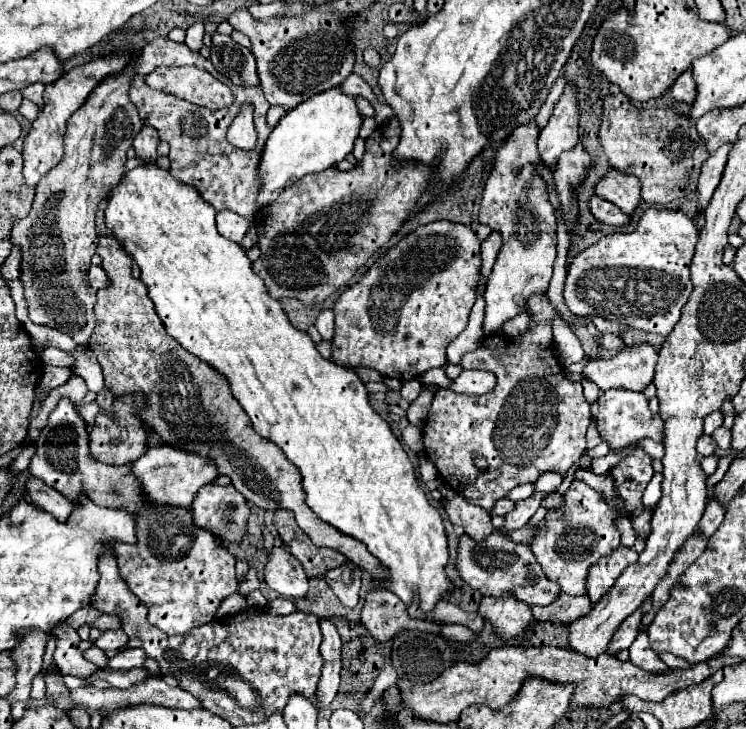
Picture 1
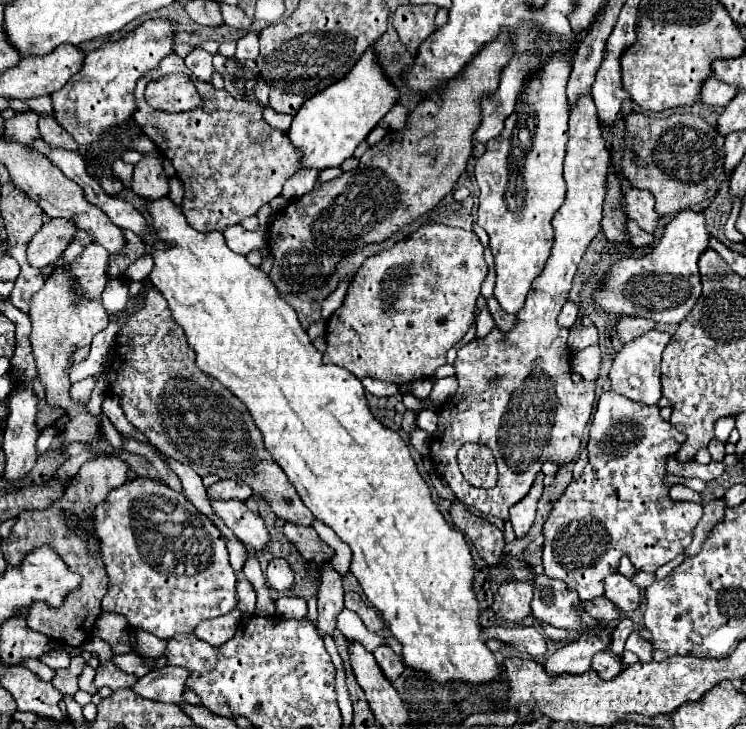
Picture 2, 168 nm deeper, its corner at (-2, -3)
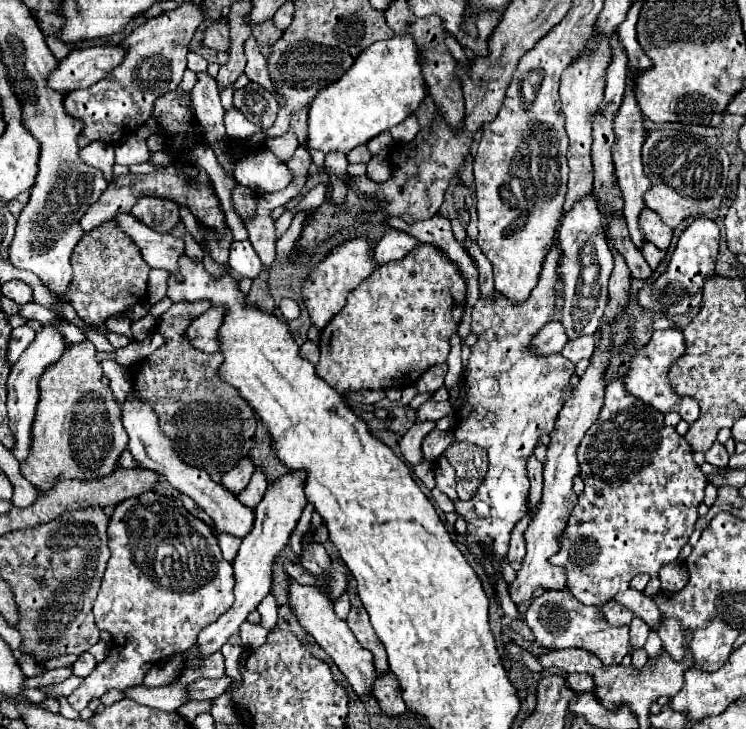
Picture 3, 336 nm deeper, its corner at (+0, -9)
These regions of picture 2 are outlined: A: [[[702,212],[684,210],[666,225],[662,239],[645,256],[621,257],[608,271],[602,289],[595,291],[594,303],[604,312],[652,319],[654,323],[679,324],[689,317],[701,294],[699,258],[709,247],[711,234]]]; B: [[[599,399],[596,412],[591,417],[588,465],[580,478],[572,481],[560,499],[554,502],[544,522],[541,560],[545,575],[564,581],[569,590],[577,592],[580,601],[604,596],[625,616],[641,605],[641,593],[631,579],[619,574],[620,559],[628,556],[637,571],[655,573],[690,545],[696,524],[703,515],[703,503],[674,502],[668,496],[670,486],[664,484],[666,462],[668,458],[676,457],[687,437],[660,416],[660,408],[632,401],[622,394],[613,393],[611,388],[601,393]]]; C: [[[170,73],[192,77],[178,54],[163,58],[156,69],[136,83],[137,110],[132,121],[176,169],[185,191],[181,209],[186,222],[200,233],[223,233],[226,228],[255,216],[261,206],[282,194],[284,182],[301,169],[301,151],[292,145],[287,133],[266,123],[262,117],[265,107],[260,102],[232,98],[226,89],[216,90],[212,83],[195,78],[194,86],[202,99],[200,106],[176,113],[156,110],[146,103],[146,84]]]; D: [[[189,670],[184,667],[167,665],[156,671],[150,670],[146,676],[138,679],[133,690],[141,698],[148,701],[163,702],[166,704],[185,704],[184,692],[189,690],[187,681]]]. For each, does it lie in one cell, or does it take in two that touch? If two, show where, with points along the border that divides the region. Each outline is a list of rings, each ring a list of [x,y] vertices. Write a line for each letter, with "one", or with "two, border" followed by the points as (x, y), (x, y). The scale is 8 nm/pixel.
A: one
B: two, border (618, 571), (610, 573), (604, 579), (603, 595)
C: one
D: one

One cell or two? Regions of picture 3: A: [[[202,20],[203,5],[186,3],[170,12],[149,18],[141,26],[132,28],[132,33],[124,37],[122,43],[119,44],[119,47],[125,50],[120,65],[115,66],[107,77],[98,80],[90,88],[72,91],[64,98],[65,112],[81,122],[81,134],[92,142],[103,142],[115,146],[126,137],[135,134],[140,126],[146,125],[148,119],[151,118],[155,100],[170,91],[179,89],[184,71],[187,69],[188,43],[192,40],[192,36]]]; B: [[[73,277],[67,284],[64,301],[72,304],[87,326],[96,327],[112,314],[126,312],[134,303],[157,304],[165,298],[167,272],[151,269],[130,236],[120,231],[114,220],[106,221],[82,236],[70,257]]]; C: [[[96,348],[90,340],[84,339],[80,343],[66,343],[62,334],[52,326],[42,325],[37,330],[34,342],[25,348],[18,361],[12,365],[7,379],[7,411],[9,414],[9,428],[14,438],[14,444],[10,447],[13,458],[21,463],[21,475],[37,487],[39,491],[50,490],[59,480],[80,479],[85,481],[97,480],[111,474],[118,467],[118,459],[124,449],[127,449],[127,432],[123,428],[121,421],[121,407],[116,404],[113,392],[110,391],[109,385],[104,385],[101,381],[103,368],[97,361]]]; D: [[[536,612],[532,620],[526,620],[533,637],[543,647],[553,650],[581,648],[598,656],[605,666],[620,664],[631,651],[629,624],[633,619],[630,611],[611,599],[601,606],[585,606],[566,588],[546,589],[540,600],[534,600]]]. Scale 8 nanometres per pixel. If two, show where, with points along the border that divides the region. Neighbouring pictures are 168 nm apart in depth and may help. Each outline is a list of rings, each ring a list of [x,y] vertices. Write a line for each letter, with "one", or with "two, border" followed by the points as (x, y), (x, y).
A: one
B: two, border (150, 268), (146, 281), (146, 302)
C: two, border (67, 343), (59, 357), (38, 377), (32, 442), (28, 455), (20, 462)
D: two, border (599, 607), (599, 611), (611, 625), (628, 625)

